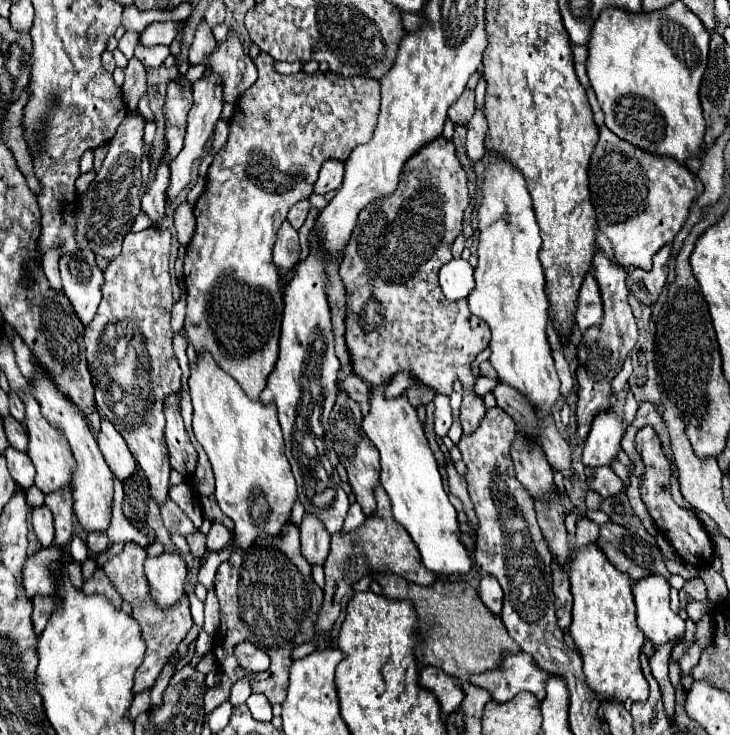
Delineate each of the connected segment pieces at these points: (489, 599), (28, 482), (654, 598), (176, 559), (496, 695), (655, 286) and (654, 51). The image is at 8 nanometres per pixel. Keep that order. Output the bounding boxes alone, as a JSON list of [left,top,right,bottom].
[[479,575,503,615],[5,447,35,489],[633,575,685,647],[145,553,187,609],[469,655,547,703],[627,245,671,305],[587,1,709,163]]

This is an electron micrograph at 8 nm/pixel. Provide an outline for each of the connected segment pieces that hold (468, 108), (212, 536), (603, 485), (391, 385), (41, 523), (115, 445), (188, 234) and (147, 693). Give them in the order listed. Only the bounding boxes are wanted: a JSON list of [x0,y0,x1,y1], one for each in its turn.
[[449,73,479,125],[207,523,231,551],[585,467,623,497],[385,373,415,399],[31,505,53,547],[97,419,135,481],[175,203,195,245],[129,689,151,719]]

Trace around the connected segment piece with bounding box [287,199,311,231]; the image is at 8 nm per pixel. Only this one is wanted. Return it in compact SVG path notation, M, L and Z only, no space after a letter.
M305 199L305 201L299 201L291 211L289 211L289 215L287 215L287 221L299 231L301 229L301 225L305 223L305 219L307 219L307 213L309 213L309 201Z

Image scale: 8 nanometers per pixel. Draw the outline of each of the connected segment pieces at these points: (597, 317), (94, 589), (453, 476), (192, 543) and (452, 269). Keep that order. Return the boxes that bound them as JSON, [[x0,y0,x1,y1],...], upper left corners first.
[[575,273,603,333],[83,569,121,607],[447,459,477,529],[187,533,205,559],[439,259,475,301]]

